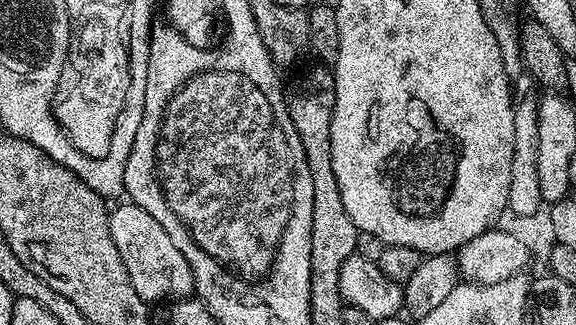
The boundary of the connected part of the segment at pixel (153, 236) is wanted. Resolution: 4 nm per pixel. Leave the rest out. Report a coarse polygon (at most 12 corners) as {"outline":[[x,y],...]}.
{"outline":[[132,202],[111,211],[110,233],[136,294],[189,297],[188,258]]}

